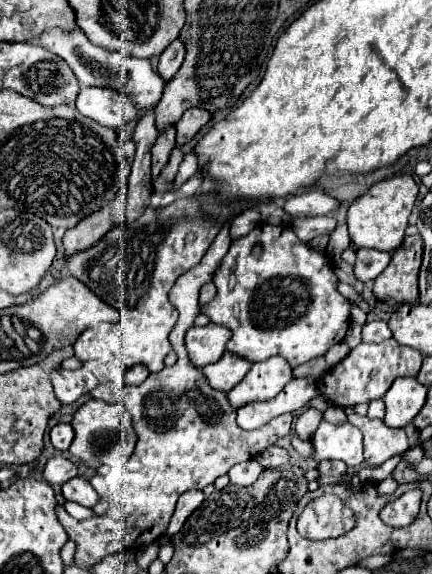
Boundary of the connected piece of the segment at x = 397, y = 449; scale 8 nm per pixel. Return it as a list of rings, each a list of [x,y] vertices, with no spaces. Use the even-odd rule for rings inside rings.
[[[353,407],[345,409],[347,421],[361,429],[365,445],[365,463],[371,467],[383,465],[389,457],[409,449],[409,435],[405,429],[391,429],[381,419],[369,419],[355,413]]]

